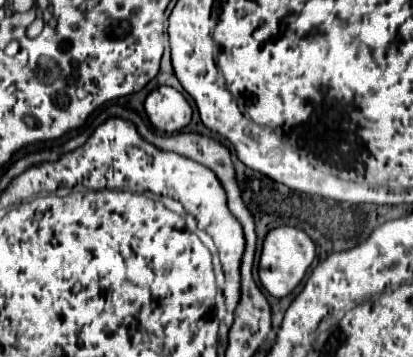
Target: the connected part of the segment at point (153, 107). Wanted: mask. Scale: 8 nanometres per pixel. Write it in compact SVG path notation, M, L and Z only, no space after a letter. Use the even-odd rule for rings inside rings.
M159 86L149 94L145 100L145 112L151 126L163 134L179 132L191 120L189 102L179 90L171 86Z

